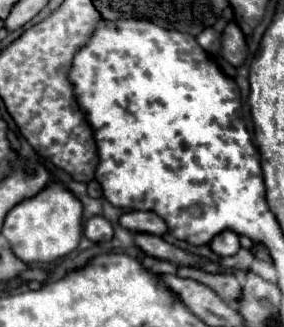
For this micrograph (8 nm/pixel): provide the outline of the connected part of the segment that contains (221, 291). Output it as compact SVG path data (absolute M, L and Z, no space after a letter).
M183 265L177 271L179 277L189 277L195 281L201 281L205 285L209 285L221 299L237 299L241 295L241 285L239 279L233 273L207 273L199 267L191 267L191 265Z

